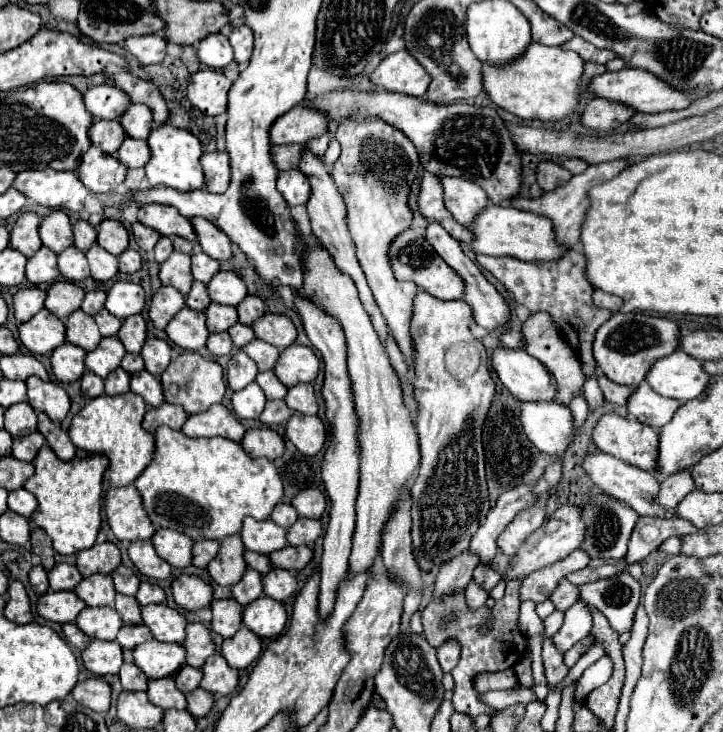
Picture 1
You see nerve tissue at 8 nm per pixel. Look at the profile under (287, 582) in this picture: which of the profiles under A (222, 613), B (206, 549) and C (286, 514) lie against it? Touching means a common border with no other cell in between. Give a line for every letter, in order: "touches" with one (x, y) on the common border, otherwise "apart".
A: apart
B: apart
C: apart

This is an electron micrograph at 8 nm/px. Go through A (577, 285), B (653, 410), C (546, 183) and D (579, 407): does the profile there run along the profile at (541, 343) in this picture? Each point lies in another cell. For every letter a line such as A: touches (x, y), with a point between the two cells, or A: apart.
A: touches (563, 339)
B: apart
C: apart
D: touches (574, 394)

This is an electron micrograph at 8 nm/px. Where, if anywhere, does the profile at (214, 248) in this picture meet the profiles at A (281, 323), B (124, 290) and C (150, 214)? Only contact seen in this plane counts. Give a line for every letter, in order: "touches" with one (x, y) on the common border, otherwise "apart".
A: apart
B: apart
C: touches (194, 230)

